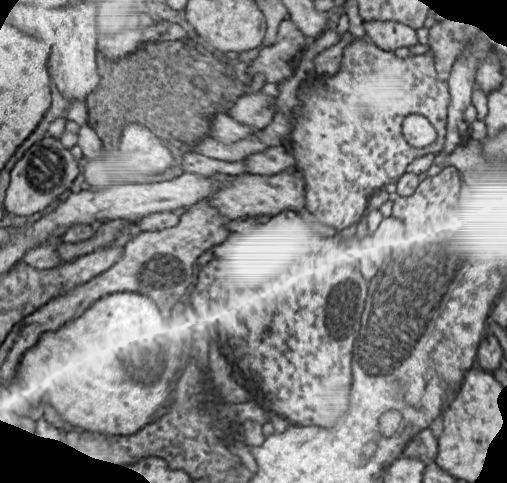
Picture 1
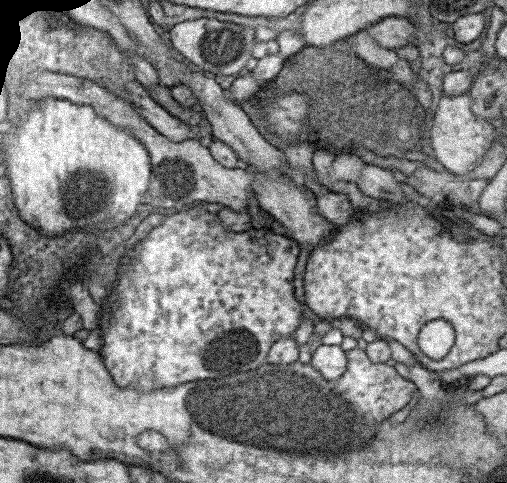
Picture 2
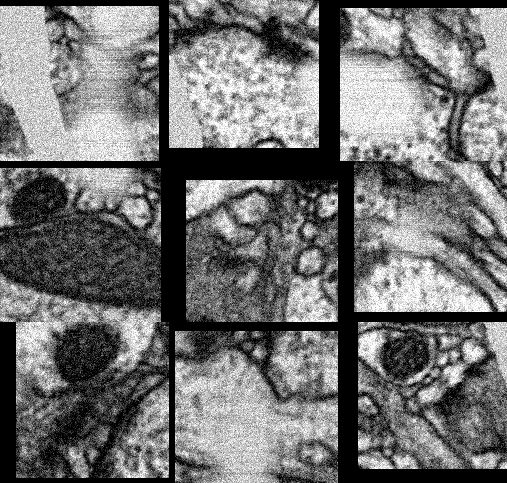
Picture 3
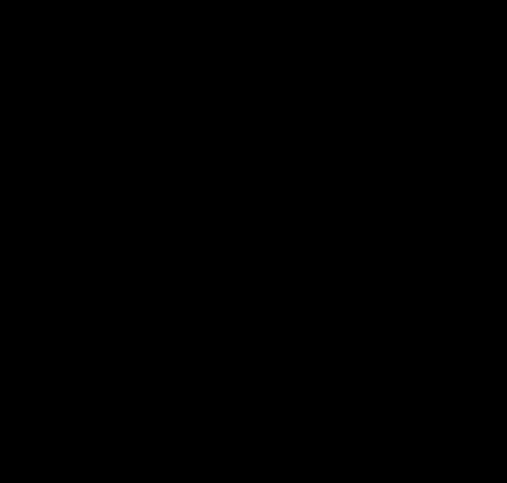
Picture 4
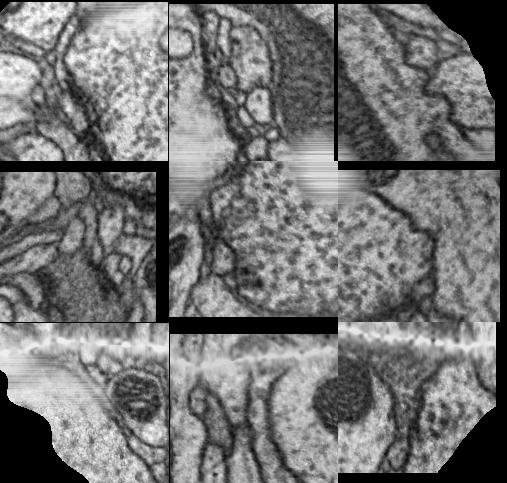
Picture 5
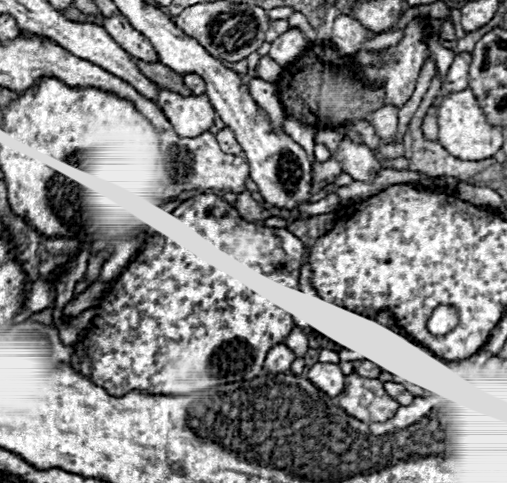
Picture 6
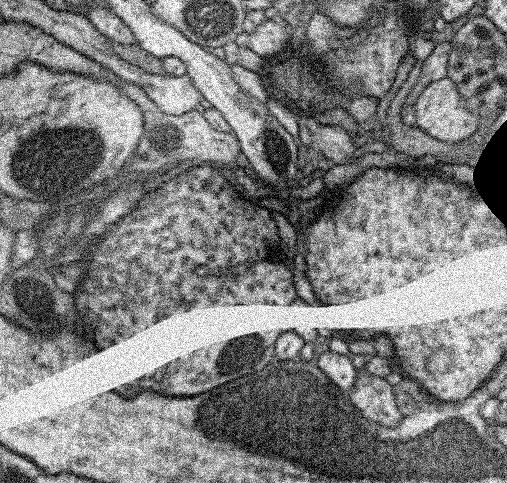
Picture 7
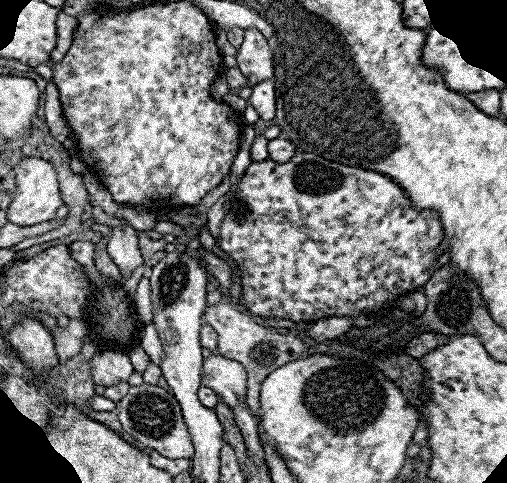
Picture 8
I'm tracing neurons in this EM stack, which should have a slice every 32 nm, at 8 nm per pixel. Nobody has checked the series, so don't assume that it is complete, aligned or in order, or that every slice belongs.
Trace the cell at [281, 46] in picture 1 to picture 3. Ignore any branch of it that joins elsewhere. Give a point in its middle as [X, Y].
[272, 10]

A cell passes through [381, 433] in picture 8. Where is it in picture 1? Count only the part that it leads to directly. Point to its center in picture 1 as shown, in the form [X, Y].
[115, 363]

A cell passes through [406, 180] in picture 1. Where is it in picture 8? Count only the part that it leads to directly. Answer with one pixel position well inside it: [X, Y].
[236, 77]

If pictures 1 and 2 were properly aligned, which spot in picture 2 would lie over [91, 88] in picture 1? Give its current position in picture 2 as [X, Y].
[318, 46]

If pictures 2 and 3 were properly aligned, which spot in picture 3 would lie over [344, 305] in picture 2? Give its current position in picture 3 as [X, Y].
[500, 155]

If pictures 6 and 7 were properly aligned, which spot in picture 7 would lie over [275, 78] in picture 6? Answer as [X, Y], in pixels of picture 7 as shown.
[254, 67]

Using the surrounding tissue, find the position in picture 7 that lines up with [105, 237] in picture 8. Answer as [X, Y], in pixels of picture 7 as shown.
[353, 135]

